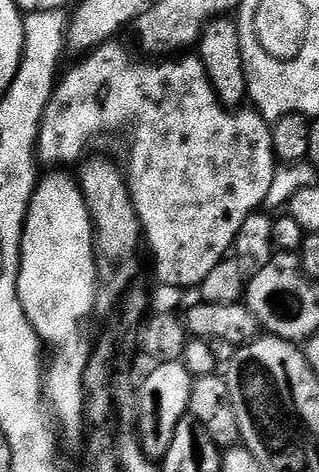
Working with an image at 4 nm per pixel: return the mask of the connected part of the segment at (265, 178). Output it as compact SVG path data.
M119 41L103 43L94 51L84 54L80 58L83 60L76 67L69 68L68 71L66 68L55 84L55 91L51 94L51 100L45 109L45 117L39 126L37 159L42 166L44 163L47 169L63 169L66 168L66 163L76 162L75 164L78 164L90 152L87 150L90 149L91 143L105 138L106 135L115 135L126 123L131 123L131 152L127 155L127 163L125 162L125 174L129 193L133 197L133 205L137 209L139 224L143 226L146 250L147 247L151 250L151 263L155 266L155 275L167 287L191 287L191 289L195 289L205 281L205 277L209 277L209 272L212 269L217 269L221 260L228 258L229 252L235 246L237 233L241 233L241 225L245 225L248 217L256 214L266 204L269 197L269 185L273 185L277 160L273 149L273 137L271 136L272 124L254 109L228 109L224 107L211 87L211 79L207 75L203 62L198 57L183 58L187 57L160 62L163 63L160 67L150 67L149 64L134 59L119 44Z

